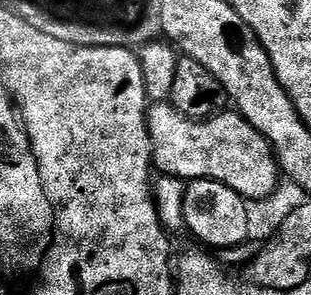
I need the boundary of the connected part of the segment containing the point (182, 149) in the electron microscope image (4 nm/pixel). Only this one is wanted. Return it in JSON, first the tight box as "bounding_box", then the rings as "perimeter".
{"bounding_box":[148,102,278,201],"perimeter":[[[153,102],[148,108],[148,136],[152,142],[152,166],[160,175],[172,175],[175,179],[183,179],[191,181],[194,179],[213,179],[219,183],[225,183],[230,189],[234,189],[241,195],[245,201],[251,199],[266,198],[271,194],[278,184],[278,168],[276,166],[276,156],[272,153],[272,147],[262,137],[262,133],[258,133],[258,129],[254,129],[241,117],[235,110],[224,109],[212,116],[211,119],[187,119],[182,117],[182,113],[178,113],[173,109],[171,102]]]}

